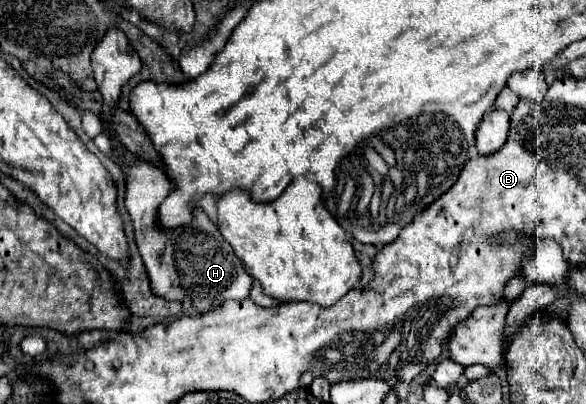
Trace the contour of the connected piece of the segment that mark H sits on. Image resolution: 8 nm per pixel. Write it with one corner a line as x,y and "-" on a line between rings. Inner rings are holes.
144,160
126,166
126,210
134,224
134,238
150,278
150,290
164,300
184,302
188,298
200,312
216,310
226,300
248,298
252,278
202,210
194,212
194,220
188,226
180,226
172,232
156,228
158,206
154,204
160,204
160,200
156,202
158,196
154,188
172,188
172,182
168,182
160,168

